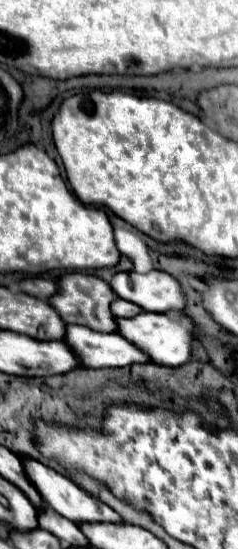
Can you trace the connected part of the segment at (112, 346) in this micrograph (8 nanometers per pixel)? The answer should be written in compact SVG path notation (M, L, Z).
M67 325L65 343L69 343L85 367L127 367L147 363L151 357L125 337L97 333L89 327Z

